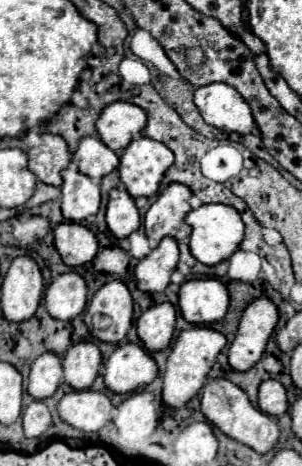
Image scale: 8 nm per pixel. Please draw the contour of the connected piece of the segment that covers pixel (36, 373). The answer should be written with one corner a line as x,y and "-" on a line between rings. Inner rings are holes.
45,352
31,364
27,392
35,400
45,400
55,394
61,382
63,382
61,358
53,352

